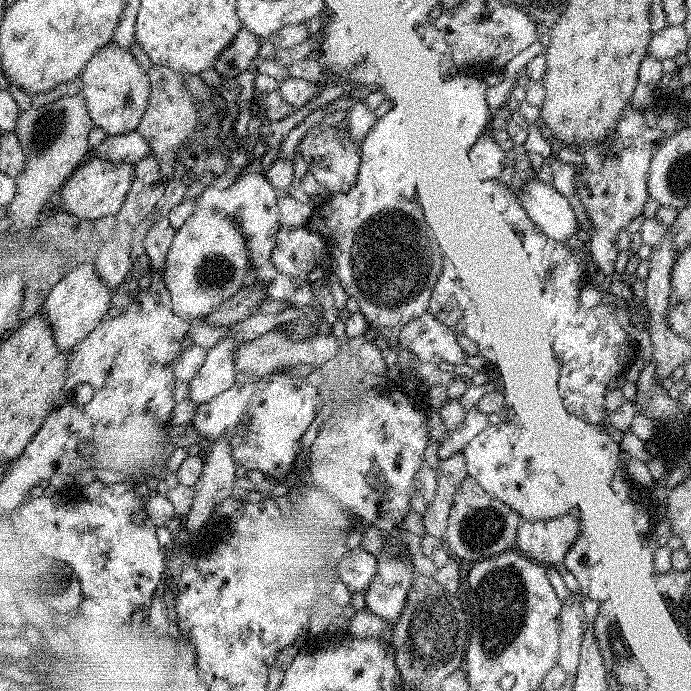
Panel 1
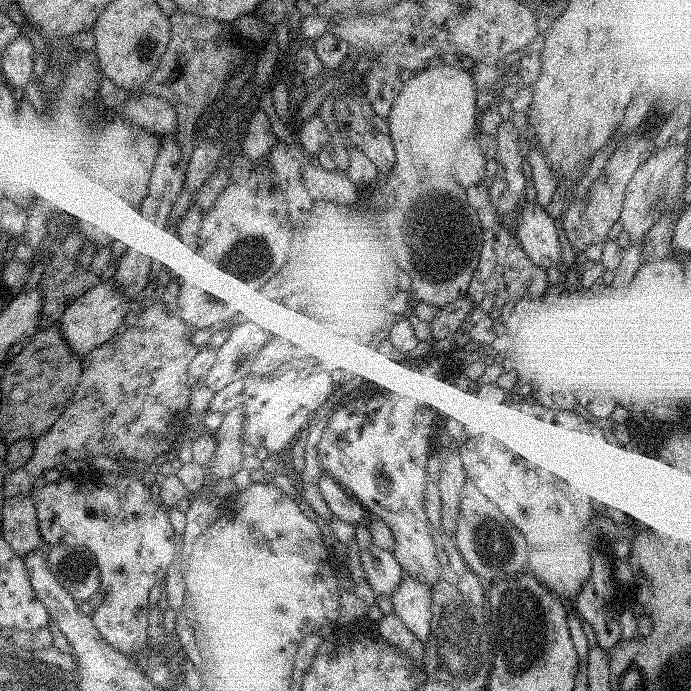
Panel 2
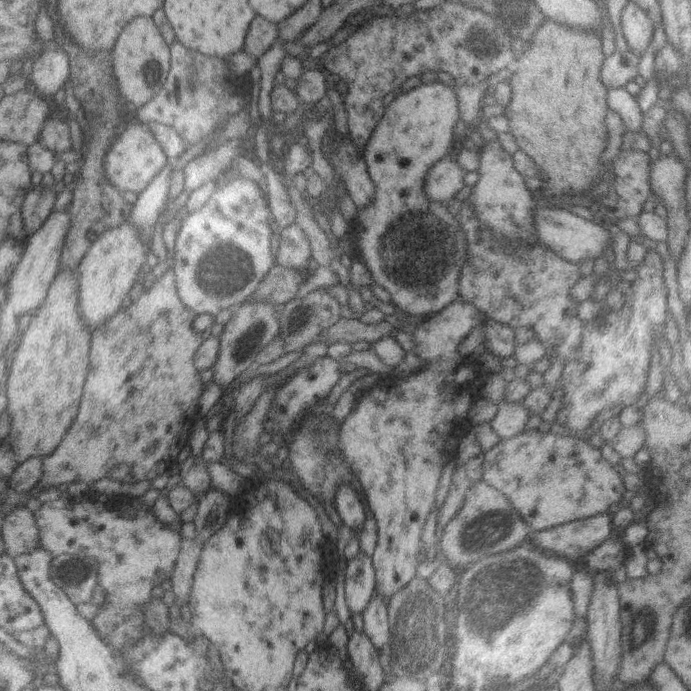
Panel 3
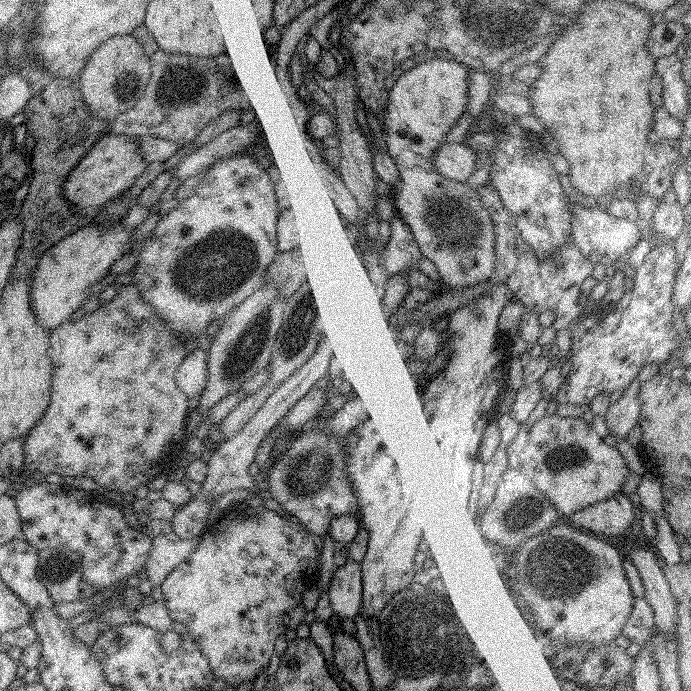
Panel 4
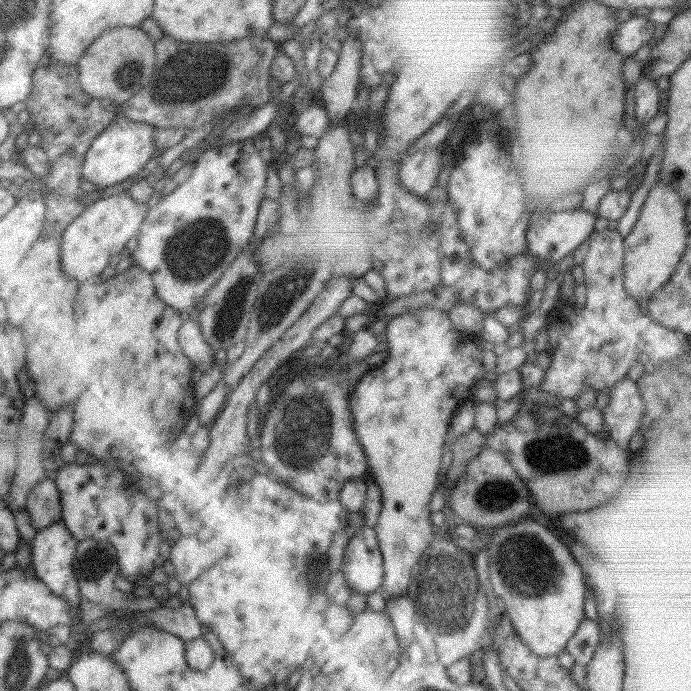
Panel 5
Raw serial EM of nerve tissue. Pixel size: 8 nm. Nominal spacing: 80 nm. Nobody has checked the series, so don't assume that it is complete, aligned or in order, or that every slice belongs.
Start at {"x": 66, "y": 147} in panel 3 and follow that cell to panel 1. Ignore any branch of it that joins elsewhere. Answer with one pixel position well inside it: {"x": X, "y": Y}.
{"x": 11, "y": 157}

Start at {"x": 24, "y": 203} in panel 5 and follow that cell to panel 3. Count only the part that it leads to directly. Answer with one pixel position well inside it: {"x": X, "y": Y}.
{"x": 31, "y": 283}

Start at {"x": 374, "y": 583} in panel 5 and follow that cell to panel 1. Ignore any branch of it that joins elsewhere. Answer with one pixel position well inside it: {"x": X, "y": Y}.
{"x": 357, "y": 568}

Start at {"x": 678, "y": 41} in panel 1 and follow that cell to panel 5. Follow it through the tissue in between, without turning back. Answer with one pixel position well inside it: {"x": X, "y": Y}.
{"x": 630, "y": 36}

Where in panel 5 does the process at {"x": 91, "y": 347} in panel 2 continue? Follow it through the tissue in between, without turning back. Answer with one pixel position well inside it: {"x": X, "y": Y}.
{"x": 101, "y": 232}

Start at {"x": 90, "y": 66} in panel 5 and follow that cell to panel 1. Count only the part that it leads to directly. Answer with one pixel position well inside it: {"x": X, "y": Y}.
{"x": 117, "y": 87}

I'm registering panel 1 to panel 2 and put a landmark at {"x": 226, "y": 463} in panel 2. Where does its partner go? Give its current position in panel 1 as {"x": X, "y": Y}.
{"x": 216, "y": 485}

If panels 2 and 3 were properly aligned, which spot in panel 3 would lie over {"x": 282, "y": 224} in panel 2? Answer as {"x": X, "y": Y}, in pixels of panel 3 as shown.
{"x": 260, "y": 241}

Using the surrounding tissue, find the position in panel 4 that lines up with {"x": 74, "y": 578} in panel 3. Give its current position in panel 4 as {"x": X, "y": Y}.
{"x": 55, "y": 576}

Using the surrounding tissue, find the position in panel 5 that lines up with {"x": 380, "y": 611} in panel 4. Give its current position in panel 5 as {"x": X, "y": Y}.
{"x": 409, "y": 574}

